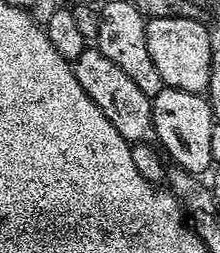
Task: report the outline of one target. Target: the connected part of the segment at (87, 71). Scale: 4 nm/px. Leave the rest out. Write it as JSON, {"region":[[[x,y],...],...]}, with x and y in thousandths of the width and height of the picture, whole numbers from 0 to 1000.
{"region":[[[395,190],[327,249],[341,316],[359,316],[359,348],[450,411],[468,458],[523,490],[523,522],[573,545],[595,569],[614,561],[677,561],[700,542],[695,526],[695,407],[641,352],[614,332],[614,316],[586,312],[509,237],[486,237],[468,206],[436,190]]]}

